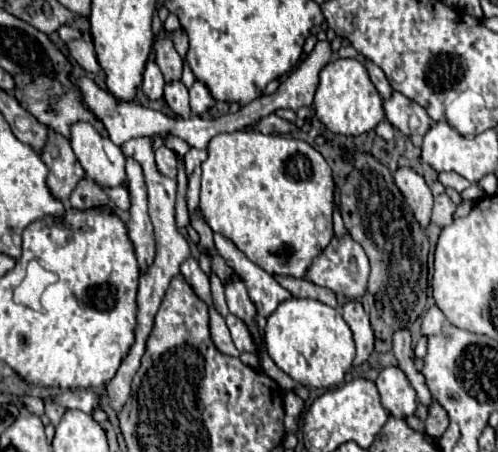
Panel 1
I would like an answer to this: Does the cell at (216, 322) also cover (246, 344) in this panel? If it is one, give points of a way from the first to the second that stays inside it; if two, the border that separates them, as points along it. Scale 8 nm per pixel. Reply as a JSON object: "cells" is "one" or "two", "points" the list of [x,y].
{"cells":"two","points":[[225,318],[228,327],[228,332],[230,332],[230,336],[232,337],[233,343],[235,344],[235,347],[240,351],[240,354]]}

